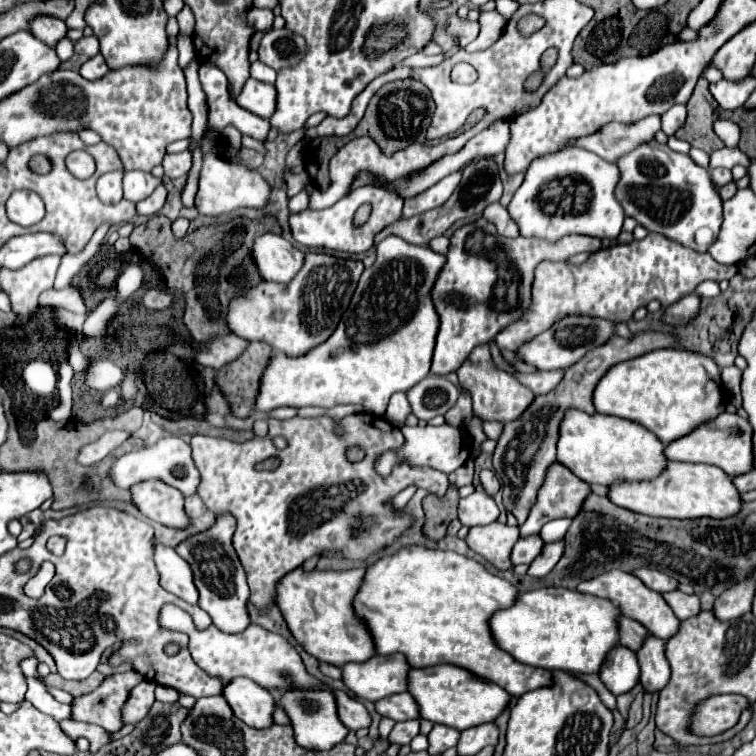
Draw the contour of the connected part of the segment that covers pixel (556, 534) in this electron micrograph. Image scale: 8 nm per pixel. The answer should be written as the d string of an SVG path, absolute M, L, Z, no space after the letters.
M557 518L557 520L551 520L543 526L541 530L541 538L543 542L555 542L555 540L561 540L567 530L571 526L571 518Z

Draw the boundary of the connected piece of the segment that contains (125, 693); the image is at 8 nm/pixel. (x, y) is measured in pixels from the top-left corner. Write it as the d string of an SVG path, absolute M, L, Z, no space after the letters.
M133 670L107 676L99 688L75 698L73 720L99 724L109 732L119 732L123 728L123 706L141 680L143 678Z

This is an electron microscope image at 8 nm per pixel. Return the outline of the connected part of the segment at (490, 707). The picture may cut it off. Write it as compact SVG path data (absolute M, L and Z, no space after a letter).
M447 664L429 666L423 670L413 668L409 678L409 692L413 694L419 706L421 718L455 728L459 732L479 724L495 722L511 702L511 694L507 694L507 690L503 690L501 686L495 686L493 682L479 678L469 670L463 670L461 666L447 666Z

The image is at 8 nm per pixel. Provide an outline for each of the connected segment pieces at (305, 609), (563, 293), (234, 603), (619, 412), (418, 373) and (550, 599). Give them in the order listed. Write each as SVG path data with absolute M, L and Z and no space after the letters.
M293 570L279 582L279 602L289 630L303 648L319 662L343 668L349 662L367 662L375 656L375 642L363 618L355 614L353 600L363 584L363 570Z
M649 232L643 240L633 240L617 248L593 252L593 256L589 256L589 260L581 266L545 260L535 270L533 312L527 314L519 326L503 330L495 342L499 350L515 352L565 316L599 316L613 322L629 322L633 312L641 306L647 306L651 300L671 306L679 302L679 298L691 294L701 282L731 280L735 274L735 264L719 264L709 254L679 246L677 242L671 242L669 238L663 238L655 232Z
M219 516L215 526L207 532L189 538L175 550L191 564L195 574L195 586L199 590L199 606L213 618L213 624L223 632L243 632L251 624L247 610L249 586L245 582L245 572L231 546L231 536L235 532L235 520L229 516Z
M661 348L613 366L597 384L593 404L597 412L635 420L663 444L671 444L725 412L719 384L723 384L721 370L705 354Z
M385 238L377 244L377 260L371 268L365 268L355 290L355 296L345 310L335 334L323 346L307 352L305 356L291 358L277 354L267 366L259 390L257 410L273 410L279 406L321 406L331 408L337 404L361 404L367 412L383 416L389 398L395 392L407 392L411 386L429 376L431 358L435 350L435 338L439 330L439 314L431 300L431 290L443 268L445 256L433 252L429 246L407 244L401 238Z
M565 588L523 592L515 606L491 618L491 634L517 662L571 674L597 674L607 654L619 646L621 608L605 598Z

